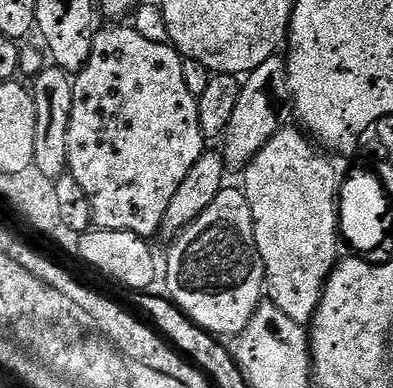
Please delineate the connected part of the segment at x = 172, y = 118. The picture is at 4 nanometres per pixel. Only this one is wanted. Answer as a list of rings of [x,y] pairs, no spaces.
[[[134,25],[103,26],[95,31],[89,64],[73,78],[73,112],[69,116],[67,168],[93,204],[94,225],[101,230],[133,232],[151,240],[160,233],[162,220],[177,188],[205,151],[197,120],[199,99],[185,85],[184,57],[170,41],[145,40]]]

